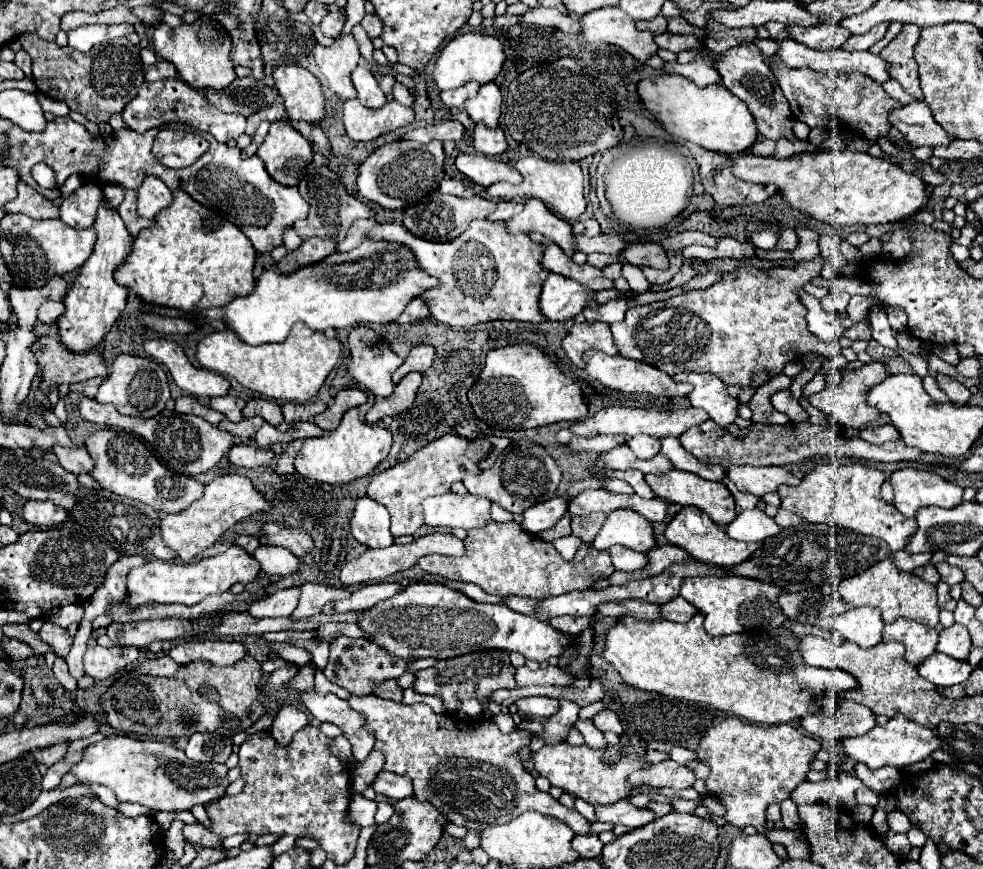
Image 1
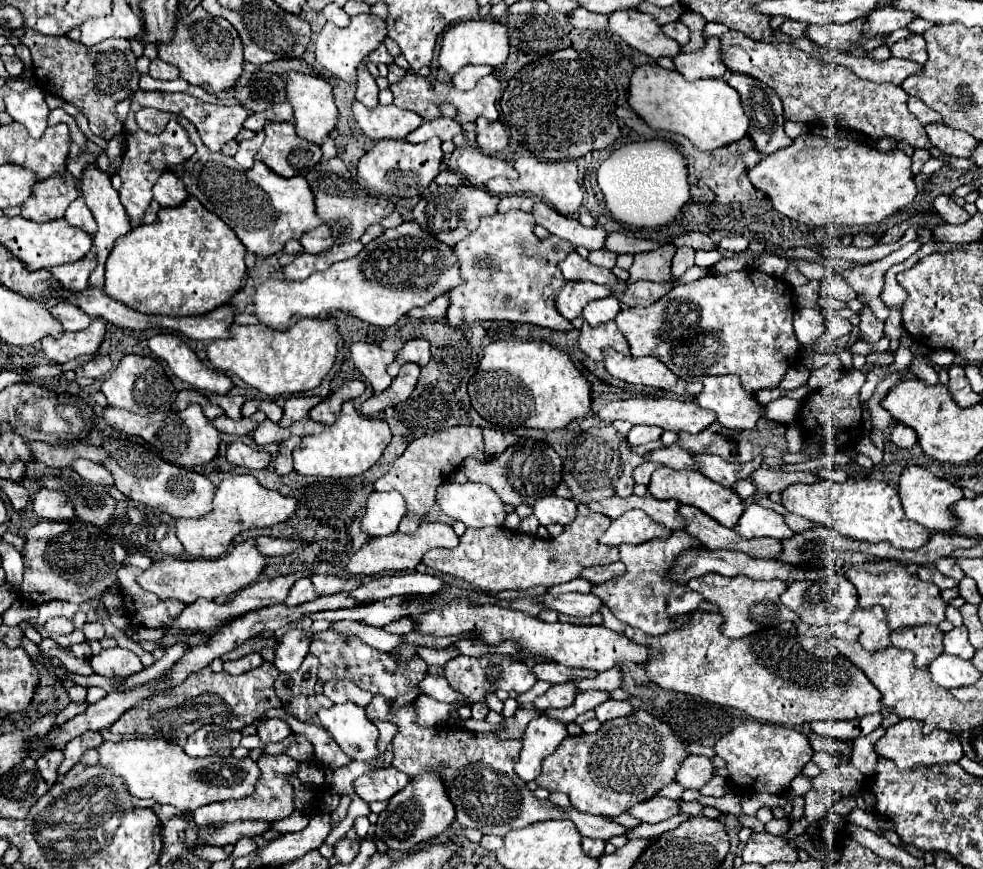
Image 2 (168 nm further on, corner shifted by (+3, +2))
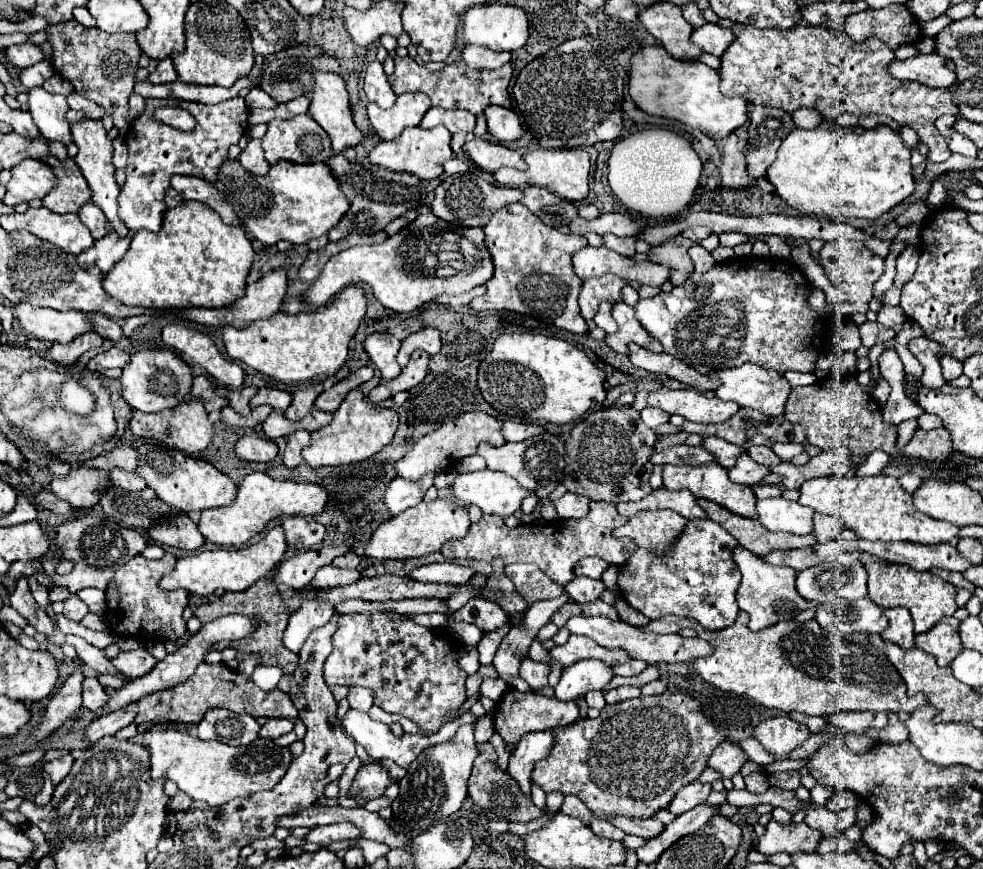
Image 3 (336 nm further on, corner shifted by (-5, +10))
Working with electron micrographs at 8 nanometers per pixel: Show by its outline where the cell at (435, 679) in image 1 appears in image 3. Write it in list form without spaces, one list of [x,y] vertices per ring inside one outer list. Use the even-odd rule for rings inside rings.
[[[526,658],[520,664],[520,678],[526,680],[534,692],[542,690],[548,684],[548,674],[550,674],[550,666],[546,662],[536,662],[532,658]]]

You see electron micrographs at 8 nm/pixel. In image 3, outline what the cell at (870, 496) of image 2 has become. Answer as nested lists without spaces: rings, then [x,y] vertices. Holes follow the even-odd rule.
[[[824,476],[806,480],[800,486],[800,504],[824,512],[830,516],[840,518],[850,530],[864,540],[908,540],[916,544],[940,544],[940,542],[954,542],[958,536],[958,526],[950,522],[928,518],[920,514],[914,504],[912,496],[904,492],[898,478],[894,476]]]

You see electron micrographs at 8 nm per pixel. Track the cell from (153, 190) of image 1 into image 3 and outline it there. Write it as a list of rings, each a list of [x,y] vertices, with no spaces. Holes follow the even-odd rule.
[[[174,174],[174,176],[170,178],[170,186],[172,186],[184,200],[198,200],[198,202],[210,206],[212,210],[216,210],[218,216],[222,218],[222,222],[226,222],[226,224],[240,222],[240,218],[234,214],[232,206],[228,206],[228,202],[224,200],[224,196],[222,196],[218,190],[214,190],[214,186],[212,186],[210,182],[206,182],[204,178]]]

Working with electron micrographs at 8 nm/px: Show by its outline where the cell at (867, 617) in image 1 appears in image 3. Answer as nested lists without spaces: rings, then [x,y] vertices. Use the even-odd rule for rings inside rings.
[[[884,608],[884,616],[888,618],[888,628],[880,634],[884,640],[898,644],[900,648],[908,650],[914,646],[914,630],[912,618],[906,608]]]

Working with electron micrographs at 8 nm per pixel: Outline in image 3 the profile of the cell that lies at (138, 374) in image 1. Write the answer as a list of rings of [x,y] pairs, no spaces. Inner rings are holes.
[[[144,348],[132,354],[132,360],[122,370],[120,384],[122,384],[122,398],[132,408],[142,412],[160,412],[184,402],[184,396],[192,386],[192,374],[190,368],[172,350]]]

